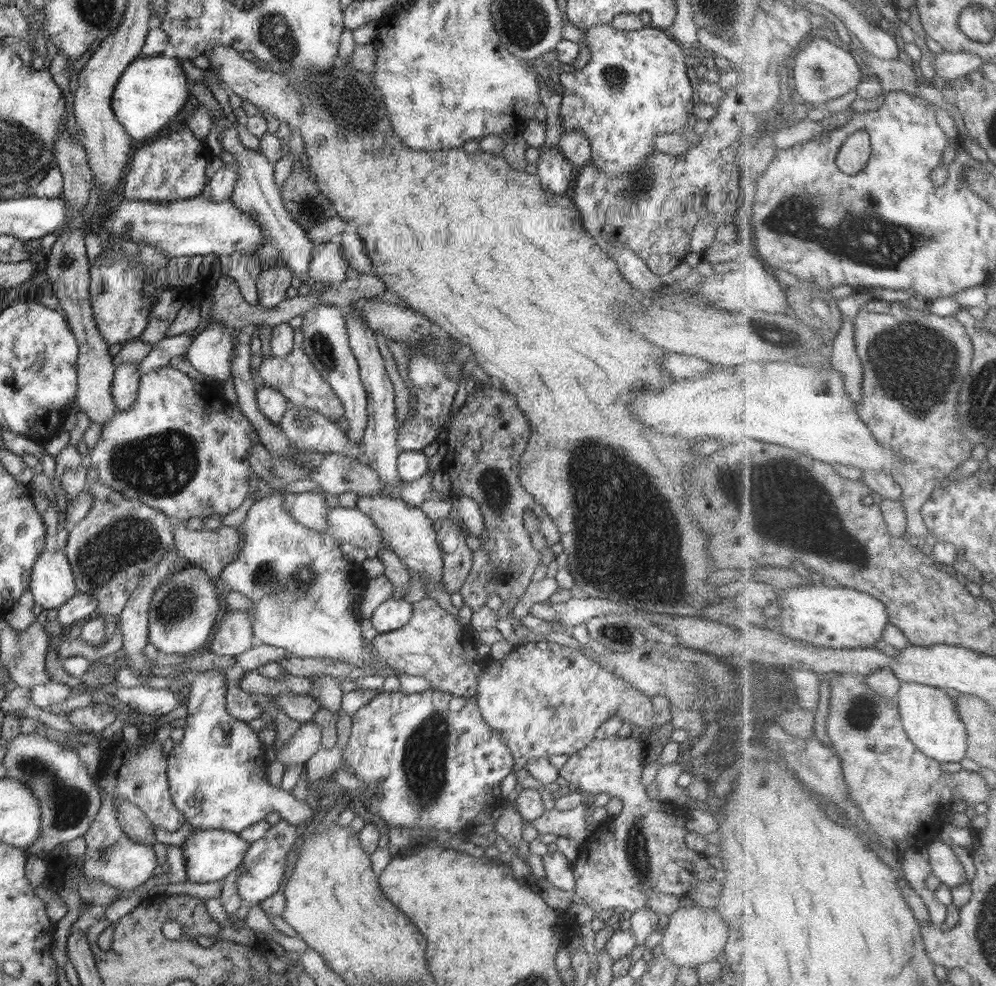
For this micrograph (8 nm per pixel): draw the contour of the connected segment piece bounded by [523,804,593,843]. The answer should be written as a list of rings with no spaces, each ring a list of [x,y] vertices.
[[[580,804],[566,812],[560,812],[554,808],[544,812],[540,818],[531,821],[524,819],[523,828],[534,826],[540,835],[556,834],[558,836],[567,836],[578,843],[582,843],[593,832],[586,829],[590,819],[584,814],[584,809],[584,804]]]

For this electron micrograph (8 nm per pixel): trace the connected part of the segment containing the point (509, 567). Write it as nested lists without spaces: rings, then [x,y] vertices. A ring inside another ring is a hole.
[[[476,376],[474,389],[469,387],[465,402],[457,412],[454,412],[448,423],[449,433],[445,438],[447,453],[441,463],[443,472],[450,476],[450,484],[454,495],[464,495],[473,498],[482,513],[485,524],[485,537],[481,540],[478,550],[473,552],[473,565],[459,592],[463,596],[463,602],[472,611],[480,610],[485,606],[491,594],[497,594],[503,601],[511,597],[520,599],[526,588],[532,586],[530,578],[536,567],[541,564],[543,552],[534,548],[530,533],[524,529],[524,514],[534,512],[540,521],[540,532],[547,540],[547,546],[551,547],[561,541],[561,532],[543,506],[521,485],[519,481],[520,461],[525,455],[525,448],[529,444],[531,433],[530,421],[523,414],[516,399],[496,380],[488,376]]]

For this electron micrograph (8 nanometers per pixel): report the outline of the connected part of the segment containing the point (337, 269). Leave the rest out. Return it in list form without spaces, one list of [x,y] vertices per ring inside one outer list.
[[[325,243],[315,246],[306,274],[314,282],[337,284],[347,280],[348,268],[349,263],[342,256],[341,246]]]

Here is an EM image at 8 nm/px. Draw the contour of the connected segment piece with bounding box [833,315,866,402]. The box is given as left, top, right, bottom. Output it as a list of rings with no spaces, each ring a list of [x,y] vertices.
[[[844,315],[844,328],[834,344],[834,367],[846,378],[846,386],[855,402],[863,399],[866,370],[859,355],[857,328],[850,317]]]

